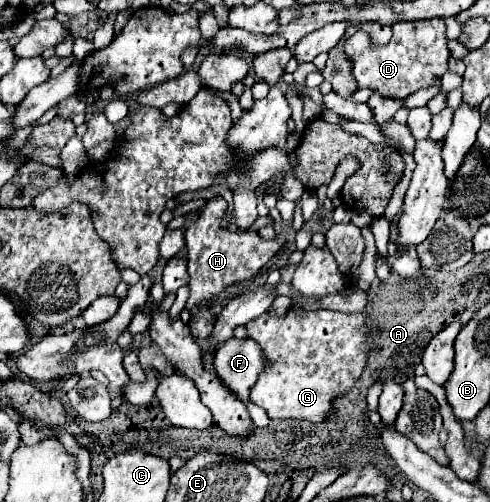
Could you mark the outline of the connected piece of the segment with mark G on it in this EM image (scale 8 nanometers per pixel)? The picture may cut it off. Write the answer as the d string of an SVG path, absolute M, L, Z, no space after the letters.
M309 311L301 315L285 313L281 317L261 315L247 325L247 335L255 339L265 351L271 367L261 373L259 381L251 389L251 401L267 411L271 419L307 419L319 423L327 419L331 409L331 399L339 393L345 393L361 375L367 359L367 351L371 345L371 335L365 327L365 311L363 313L341 313L341 311Z

